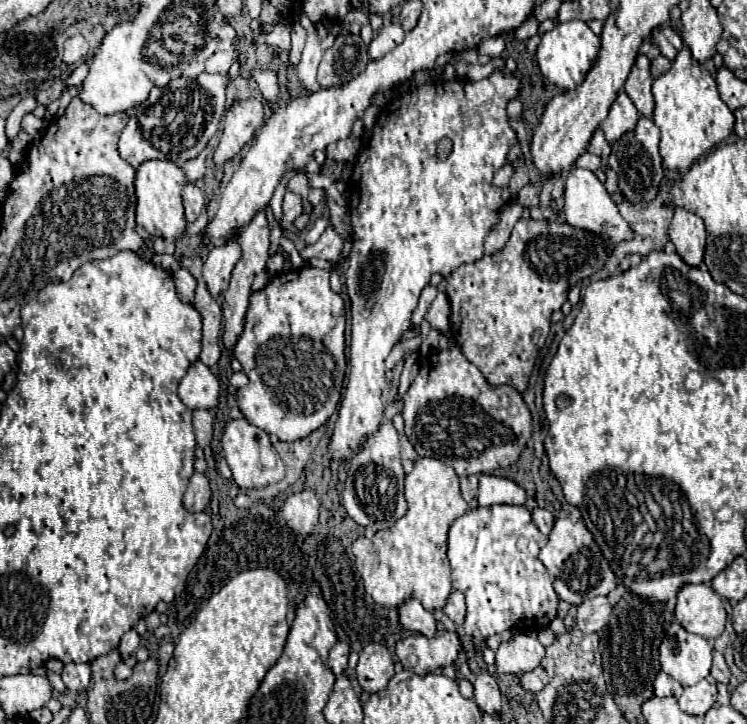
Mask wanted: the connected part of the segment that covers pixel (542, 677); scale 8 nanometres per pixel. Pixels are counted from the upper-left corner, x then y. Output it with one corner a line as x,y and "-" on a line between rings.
538,666
538,668
534,668
534,670
526,672
526,674
522,674
522,678
520,678
522,688
528,690
528,692
534,692
534,694
540,692
546,686
546,682
550,682
550,678
548,678
548,674
546,674
546,670
542,666

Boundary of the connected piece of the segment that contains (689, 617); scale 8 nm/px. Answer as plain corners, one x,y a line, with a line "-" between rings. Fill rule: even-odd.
686,584
678,592
676,620
692,634
714,640
724,632
726,610
710,584

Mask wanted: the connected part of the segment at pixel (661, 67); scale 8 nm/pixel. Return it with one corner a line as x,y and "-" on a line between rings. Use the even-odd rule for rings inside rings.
664,56
654,58
652,60
652,78
658,78
658,76
666,74
670,70
670,66
672,66
672,62
668,58
664,58

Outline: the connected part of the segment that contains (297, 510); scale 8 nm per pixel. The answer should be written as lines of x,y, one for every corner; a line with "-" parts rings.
302,490
286,498
282,516
296,534
310,536
318,524
318,506
320,500
316,498
316,494
312,490

